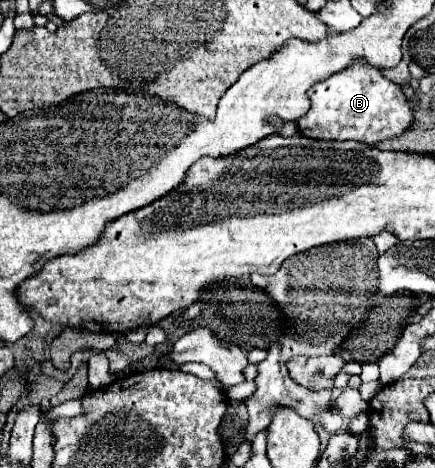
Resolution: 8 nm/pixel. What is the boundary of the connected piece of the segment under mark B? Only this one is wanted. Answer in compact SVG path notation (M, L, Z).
M355 61L351 67L327 77L325 81L309 89L311 109L297 123L299 133L309 139L347 141L355 139L367 145L393 139L413 127L413 109L407 105L407 97L401 87L383 77L375 67Z

